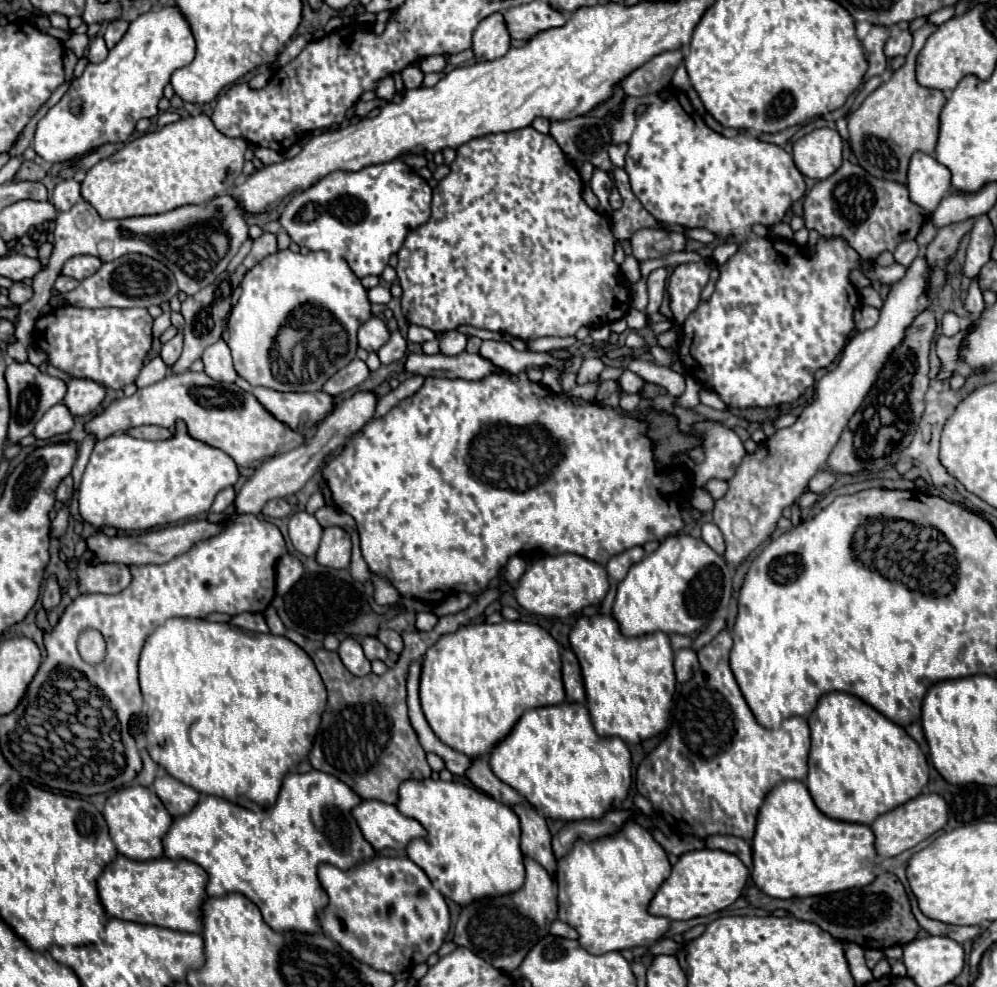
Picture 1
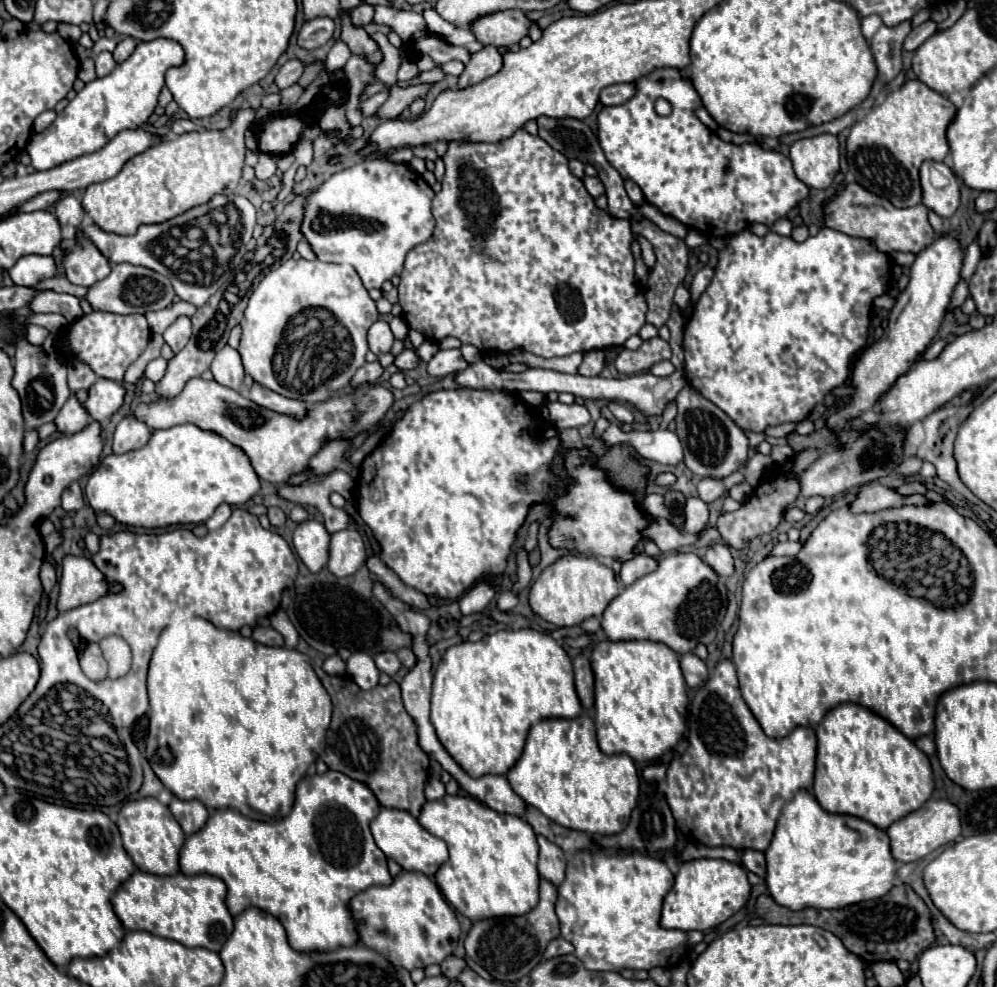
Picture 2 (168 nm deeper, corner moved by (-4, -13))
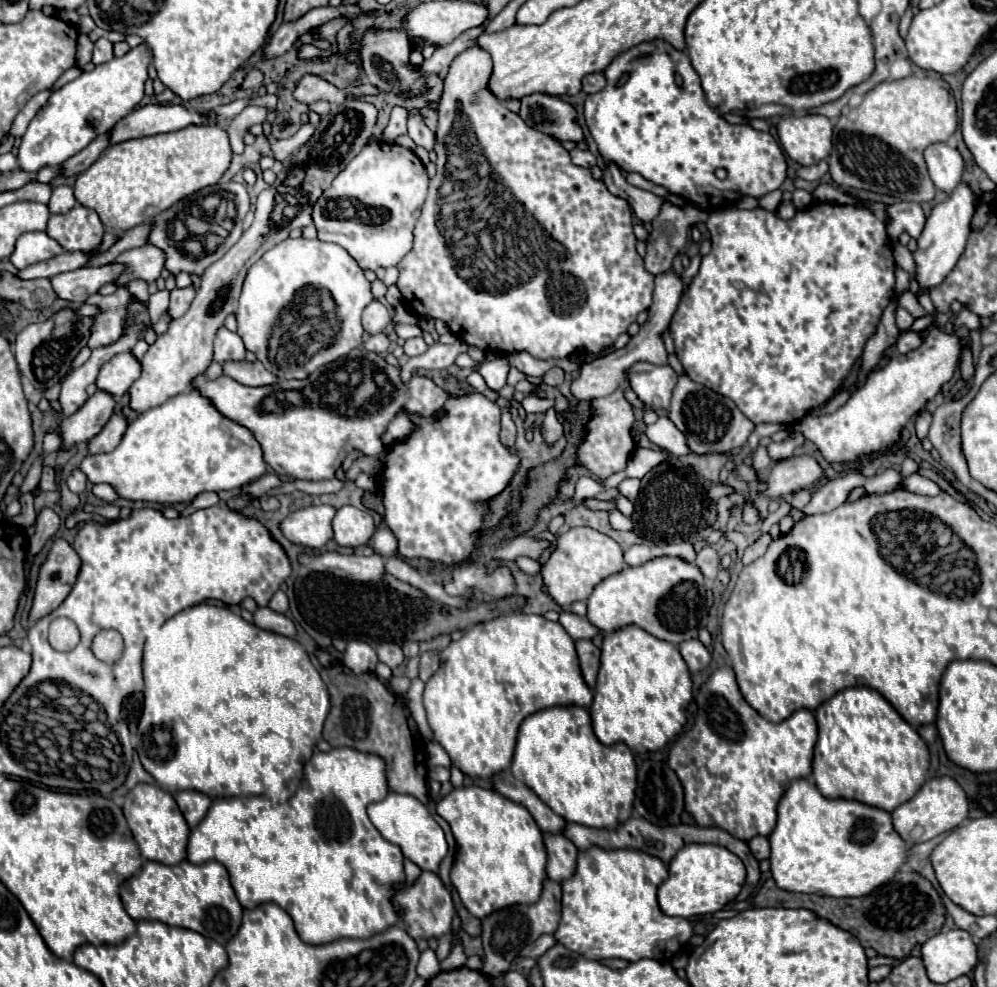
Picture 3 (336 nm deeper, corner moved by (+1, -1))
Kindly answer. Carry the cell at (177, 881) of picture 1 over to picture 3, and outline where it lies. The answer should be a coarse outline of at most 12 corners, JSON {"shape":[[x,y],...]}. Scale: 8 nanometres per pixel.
{"shape":[[144,861],[122,883],[134,921],[226,945],[242,905],[218,861]]}

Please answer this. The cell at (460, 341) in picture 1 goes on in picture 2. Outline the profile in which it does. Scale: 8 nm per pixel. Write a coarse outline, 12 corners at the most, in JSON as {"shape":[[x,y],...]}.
{"shape":[[439,349],[427,363],[431,377],[455,375],[469,367],[459,349]]}

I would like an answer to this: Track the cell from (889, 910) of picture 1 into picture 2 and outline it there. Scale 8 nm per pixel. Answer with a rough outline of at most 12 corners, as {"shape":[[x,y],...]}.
{"shape":[[905,883],[845,909],[757,911],[817,925],[865,963],[913,963],[935,943],[925,901]]}

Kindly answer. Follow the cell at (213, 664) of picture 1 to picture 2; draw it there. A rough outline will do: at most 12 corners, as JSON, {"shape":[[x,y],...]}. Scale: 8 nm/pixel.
{"shape":[[193,617],[147,673],[179,799],[279,821],[331,699],[309,657]]}

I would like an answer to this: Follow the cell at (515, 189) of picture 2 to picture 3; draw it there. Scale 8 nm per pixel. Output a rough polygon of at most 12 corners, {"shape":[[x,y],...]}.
{"shape":[[454,57],[398,263],[484,353],[650,307],[630,205]]}

